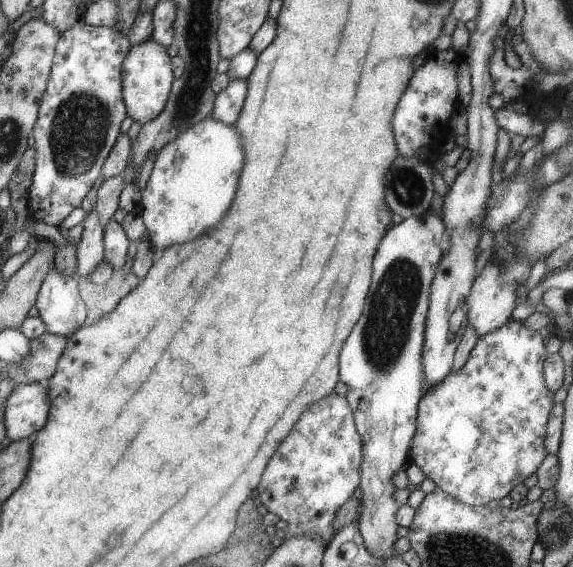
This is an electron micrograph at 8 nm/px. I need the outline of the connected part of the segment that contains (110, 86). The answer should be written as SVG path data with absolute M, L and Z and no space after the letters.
M76 22L60 33L54 49L50 74L44 94L38 104L37 120L33 126L34 170L29 186L28 210L40 224L57 228L60 222L81 204L102 163L119 135L120 122L127 116L122 98L122 60L131 44L125 34L110 27L95 27Z

